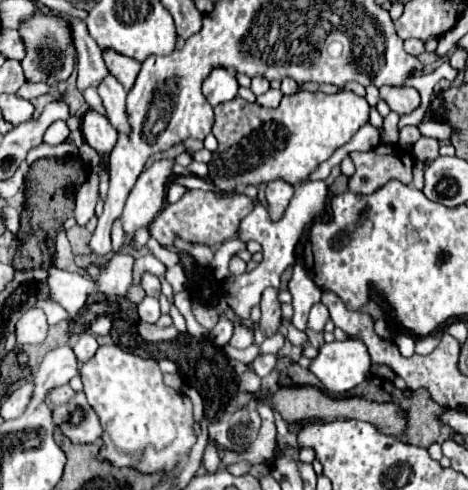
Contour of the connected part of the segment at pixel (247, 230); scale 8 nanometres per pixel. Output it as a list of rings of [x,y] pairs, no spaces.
[[[306,181],[306,183],[302,183],[300,187],[294,189],[294,197],[292,197],[292,201],[290,201],[290,205],[288,205],[288,209],[286,209],[286,213],[280,221],[272,221],[268,217],[268,211],[264,209],[264,205],[261,205],[260,202],[255,205],[254,211],[242,221],[240,231],[238,231],[240,237],[248,237],[248,239],[258,241],[262,245],[264,261],[252,273],[244,273],[240,277],[228,277],[224,281],[224,287],[222,287],[224,299],[236,311],[238,317],[242,317],[242,319],[250,317],[250,309],[260,303],[262,291],[270,285],[280,285],[282,271],[288,265],[296,263],[294,247],[300,241],[304,229],[318,219],[324,219],[324,221],[330,219],[328,211],[326,211],[326,203],[328,203],[328,183],[326,181]]]

